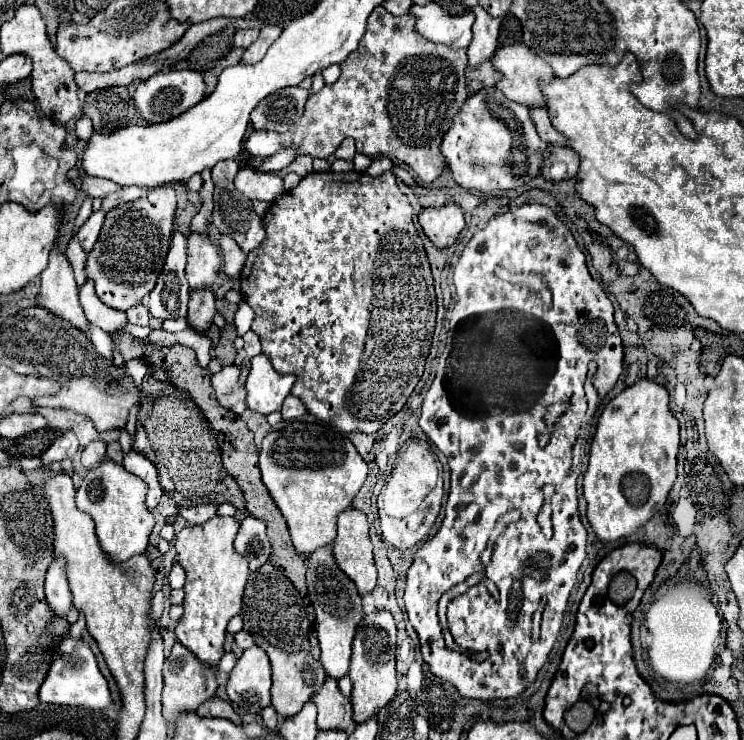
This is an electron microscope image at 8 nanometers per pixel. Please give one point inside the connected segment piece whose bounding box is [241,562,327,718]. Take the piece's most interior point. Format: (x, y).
(274, 614)

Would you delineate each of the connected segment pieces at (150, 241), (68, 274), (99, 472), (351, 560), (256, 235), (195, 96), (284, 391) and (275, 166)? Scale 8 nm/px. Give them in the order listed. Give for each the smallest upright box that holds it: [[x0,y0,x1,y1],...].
[[87,186,175,310],[41,240,87,332],[77,460,155,562],[333,508,377,596],[211,160,265,254],[133,70,205,124],[247,354,295,416],[257,150,295,172]]

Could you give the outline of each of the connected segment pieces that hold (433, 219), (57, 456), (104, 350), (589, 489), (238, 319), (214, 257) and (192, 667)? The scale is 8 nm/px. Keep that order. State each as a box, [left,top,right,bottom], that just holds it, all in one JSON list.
[[419,204,465,248],[41,430,79,468],[89,324,113,358],[583,378,679,542],[235,304,254,336],[187,234,221,290],[163,642,217,724]]

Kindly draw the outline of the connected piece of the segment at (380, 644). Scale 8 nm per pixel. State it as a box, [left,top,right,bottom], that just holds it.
[349,610,397,722]

